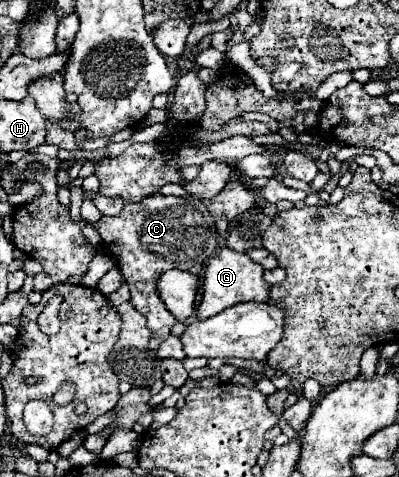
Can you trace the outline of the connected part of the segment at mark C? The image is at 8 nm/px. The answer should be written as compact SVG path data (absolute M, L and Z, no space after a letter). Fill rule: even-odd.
M154 192L136 204L124 204L118 216L102 216L100 222L96 222L96 230L116 258L120 270L124 270L132 294L130 302L148 318L148 328L154 332L152 348L158 348L170 336L176 318L164 308L160 296L156 296L156 280L170 268L192 268L214 256L218 232L212 214L196 198L172 198Z

